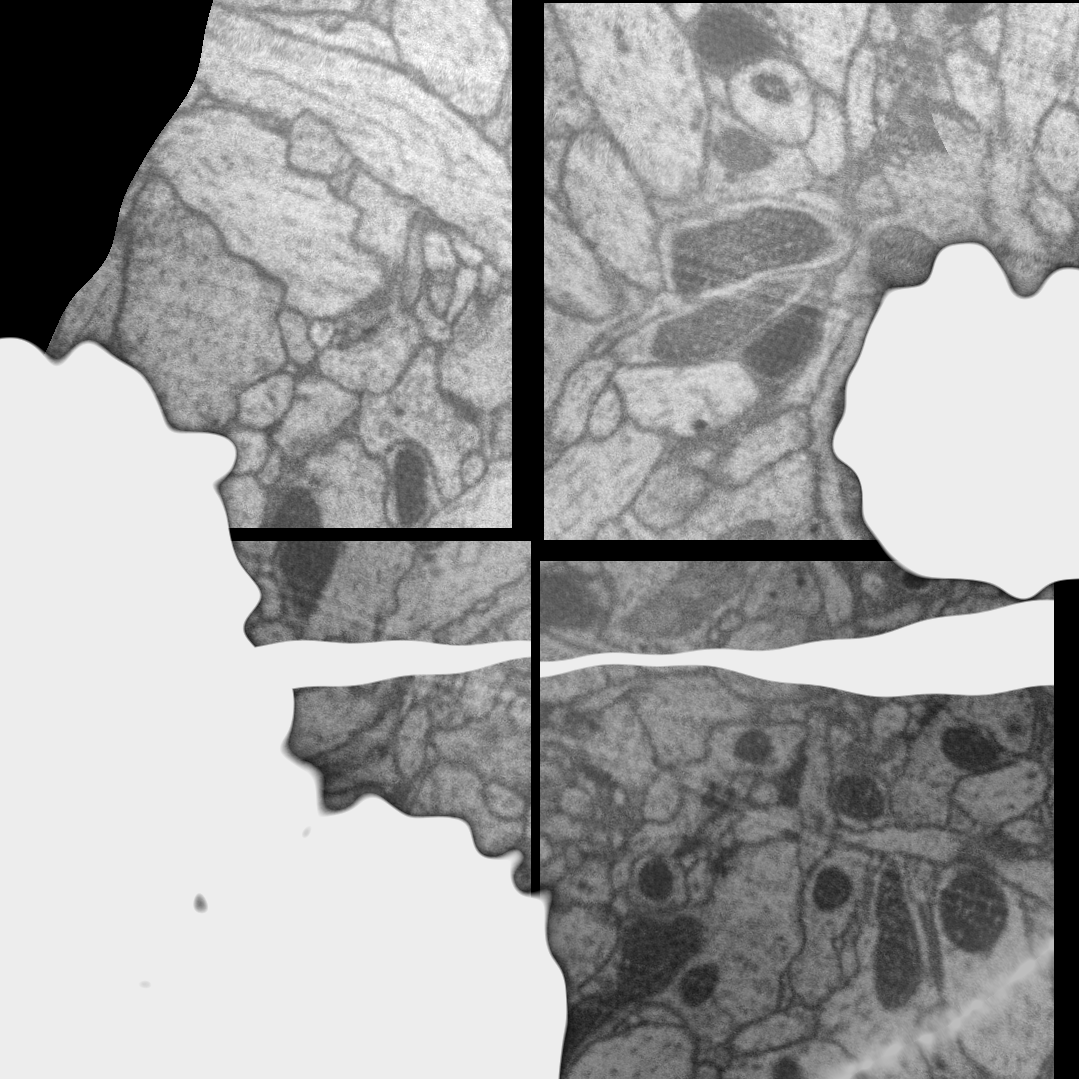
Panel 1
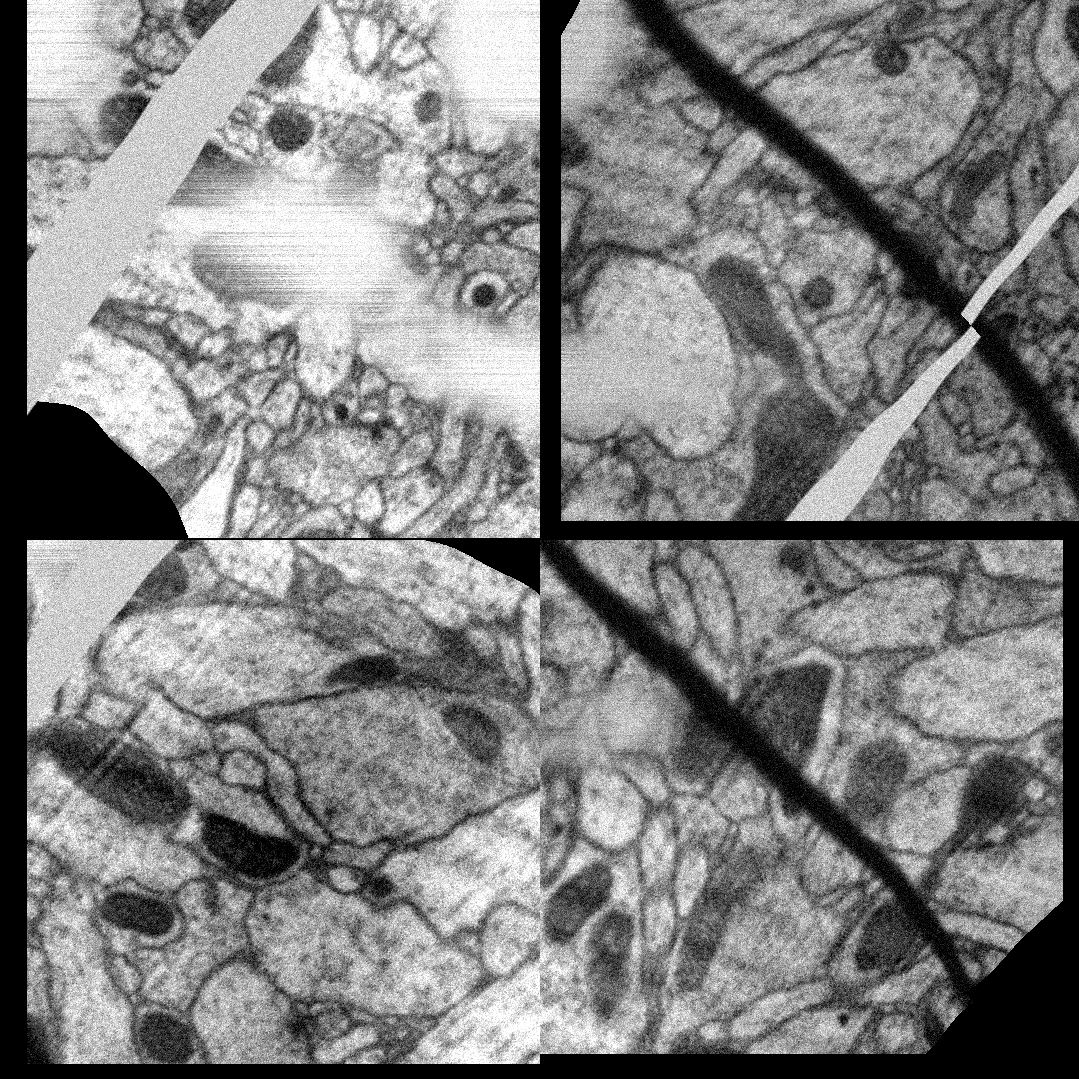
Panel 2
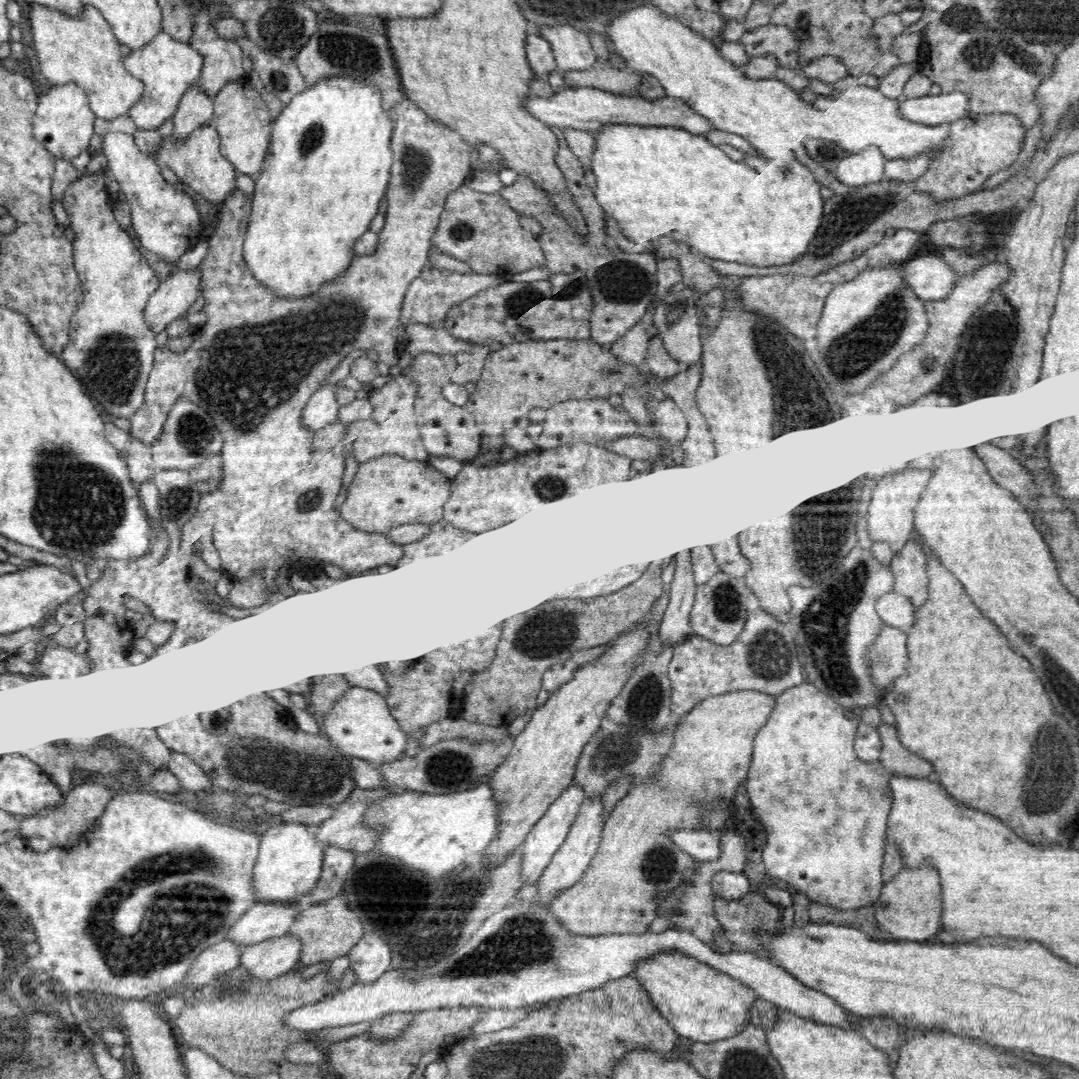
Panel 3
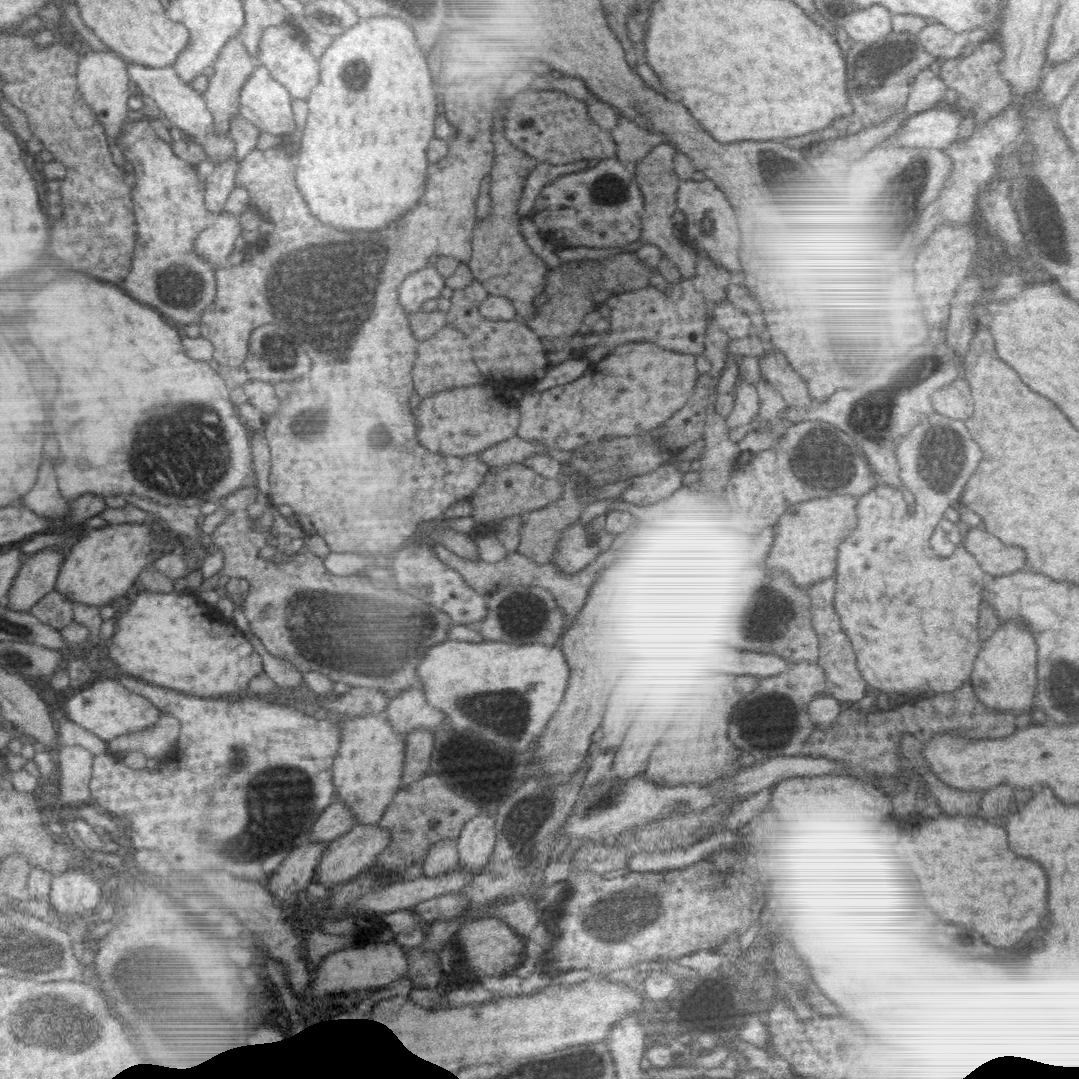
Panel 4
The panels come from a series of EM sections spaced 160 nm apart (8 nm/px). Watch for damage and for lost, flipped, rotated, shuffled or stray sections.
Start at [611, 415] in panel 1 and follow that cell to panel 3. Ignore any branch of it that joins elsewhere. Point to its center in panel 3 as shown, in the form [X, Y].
[541, 844]

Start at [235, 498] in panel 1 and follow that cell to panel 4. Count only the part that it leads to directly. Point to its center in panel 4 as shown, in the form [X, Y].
[945, 261]

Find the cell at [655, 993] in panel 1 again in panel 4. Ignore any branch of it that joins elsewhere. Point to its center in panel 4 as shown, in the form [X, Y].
[346, 455]

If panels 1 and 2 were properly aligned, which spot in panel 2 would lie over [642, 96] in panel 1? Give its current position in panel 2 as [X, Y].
[951, 688]

